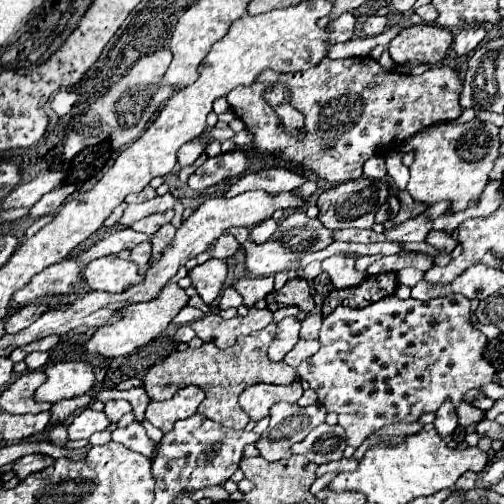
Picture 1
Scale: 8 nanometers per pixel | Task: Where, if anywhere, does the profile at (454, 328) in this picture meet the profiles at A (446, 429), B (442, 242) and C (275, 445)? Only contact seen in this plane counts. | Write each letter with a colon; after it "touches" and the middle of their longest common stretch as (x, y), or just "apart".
A: touches (444, 401)
B: apart
C: touches (324, 406)

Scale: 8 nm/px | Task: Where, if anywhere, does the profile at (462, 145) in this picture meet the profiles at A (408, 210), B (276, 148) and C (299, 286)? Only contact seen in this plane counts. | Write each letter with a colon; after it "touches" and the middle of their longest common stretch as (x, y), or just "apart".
A: touches (415, 199)
B: touches (419, 132)
C: apart

